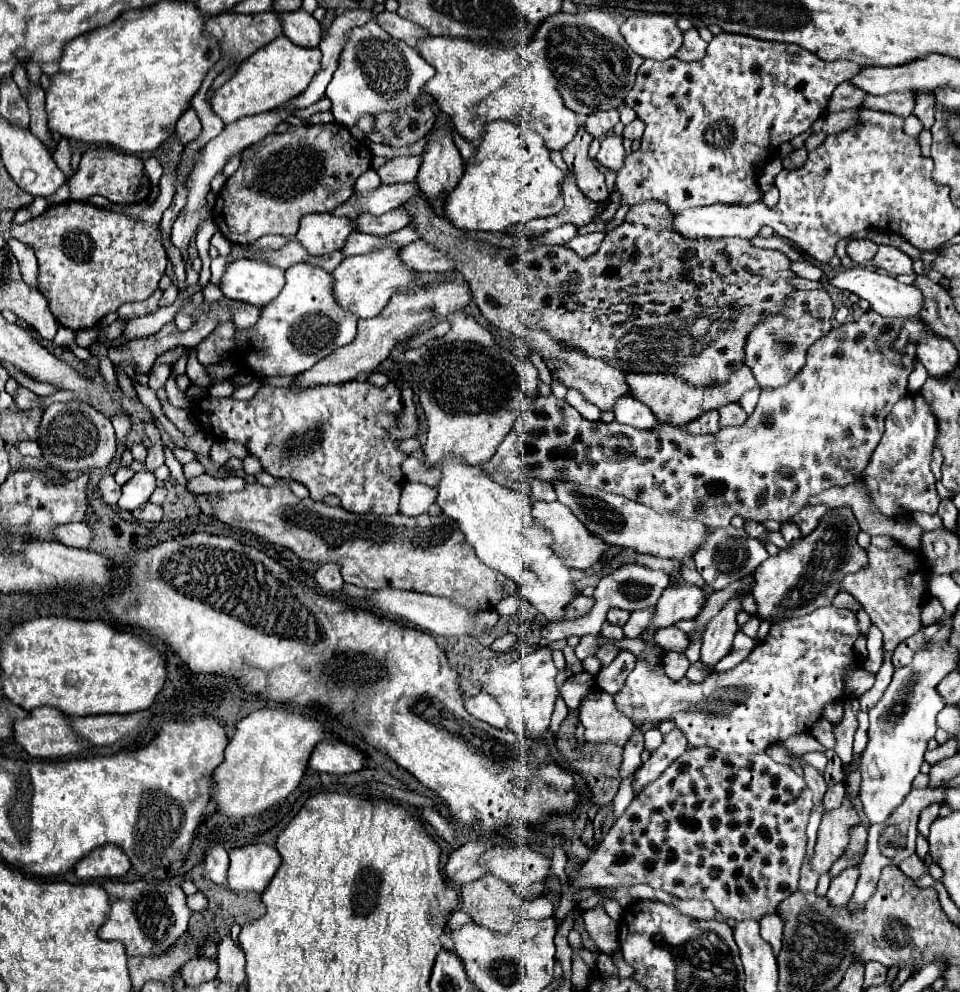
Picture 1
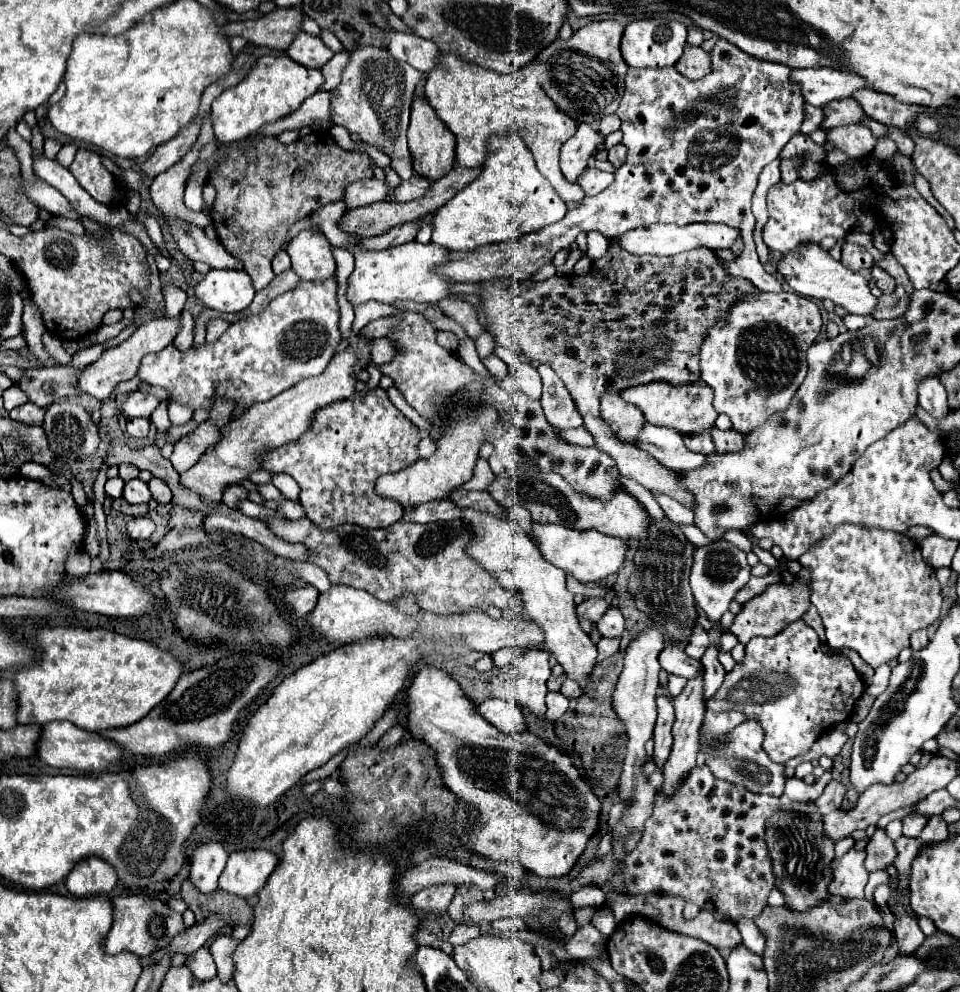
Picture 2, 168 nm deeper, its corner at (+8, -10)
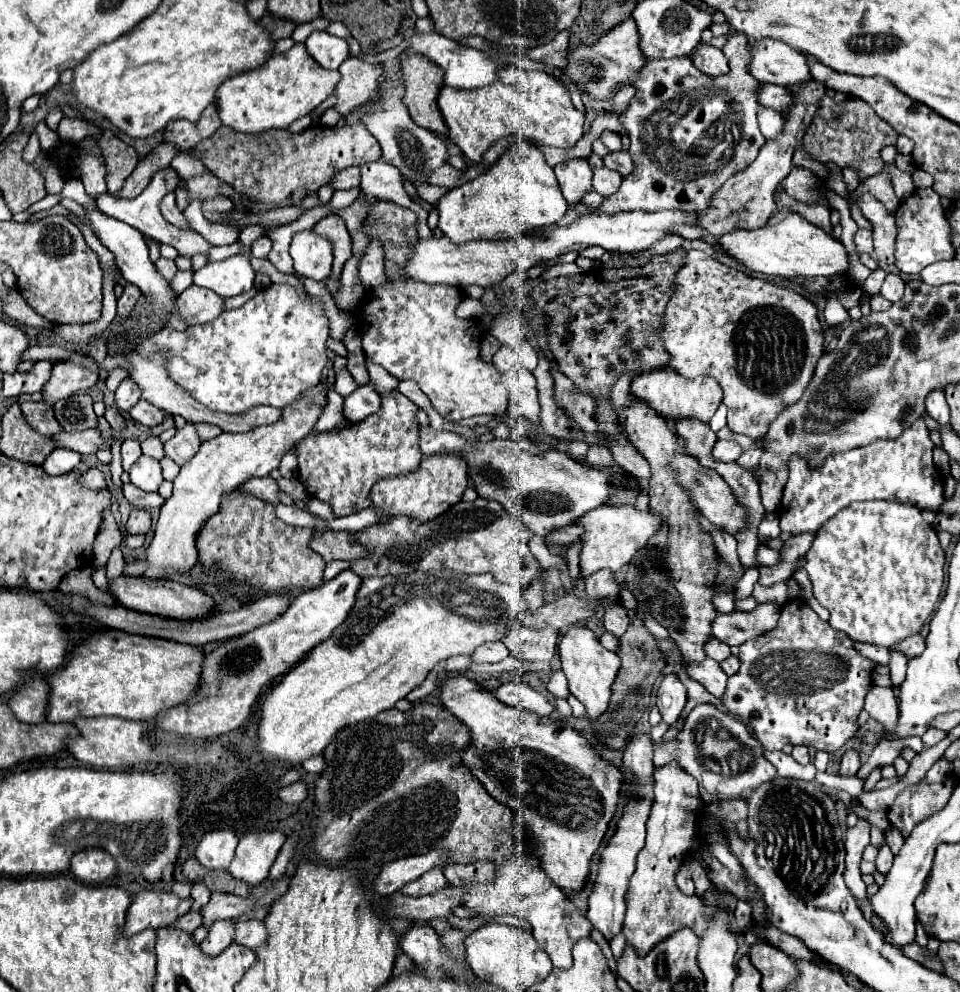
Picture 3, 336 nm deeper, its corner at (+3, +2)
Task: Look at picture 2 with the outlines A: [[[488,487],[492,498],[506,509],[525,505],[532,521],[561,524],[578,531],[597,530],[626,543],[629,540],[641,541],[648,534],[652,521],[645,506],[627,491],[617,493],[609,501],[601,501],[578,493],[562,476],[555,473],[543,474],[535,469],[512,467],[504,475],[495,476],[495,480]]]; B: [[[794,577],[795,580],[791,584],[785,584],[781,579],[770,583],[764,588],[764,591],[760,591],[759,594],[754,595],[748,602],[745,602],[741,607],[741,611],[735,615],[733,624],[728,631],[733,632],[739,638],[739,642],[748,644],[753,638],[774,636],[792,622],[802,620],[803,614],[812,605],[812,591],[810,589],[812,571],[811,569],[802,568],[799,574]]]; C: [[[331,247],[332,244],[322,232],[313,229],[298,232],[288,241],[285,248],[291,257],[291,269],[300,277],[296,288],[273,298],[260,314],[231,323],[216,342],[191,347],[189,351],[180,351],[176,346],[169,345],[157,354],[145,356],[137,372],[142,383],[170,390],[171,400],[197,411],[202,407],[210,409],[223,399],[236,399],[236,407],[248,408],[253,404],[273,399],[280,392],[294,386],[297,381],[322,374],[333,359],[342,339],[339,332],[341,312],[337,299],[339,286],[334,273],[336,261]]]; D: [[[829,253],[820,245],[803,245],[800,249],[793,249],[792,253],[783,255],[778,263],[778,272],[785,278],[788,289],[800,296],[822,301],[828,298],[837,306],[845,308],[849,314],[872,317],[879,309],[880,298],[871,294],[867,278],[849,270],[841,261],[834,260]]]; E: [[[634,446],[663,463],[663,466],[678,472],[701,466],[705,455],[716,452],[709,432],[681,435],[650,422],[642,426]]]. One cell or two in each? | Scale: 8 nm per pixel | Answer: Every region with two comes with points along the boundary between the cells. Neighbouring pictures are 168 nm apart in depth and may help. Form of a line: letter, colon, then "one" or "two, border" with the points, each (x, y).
A: one
B: one
C: two, border (334, 273), (320, 281), (300, 281)
D: one
E: two, border (682, 435), (683, 443), (689, 449), (704, 455)

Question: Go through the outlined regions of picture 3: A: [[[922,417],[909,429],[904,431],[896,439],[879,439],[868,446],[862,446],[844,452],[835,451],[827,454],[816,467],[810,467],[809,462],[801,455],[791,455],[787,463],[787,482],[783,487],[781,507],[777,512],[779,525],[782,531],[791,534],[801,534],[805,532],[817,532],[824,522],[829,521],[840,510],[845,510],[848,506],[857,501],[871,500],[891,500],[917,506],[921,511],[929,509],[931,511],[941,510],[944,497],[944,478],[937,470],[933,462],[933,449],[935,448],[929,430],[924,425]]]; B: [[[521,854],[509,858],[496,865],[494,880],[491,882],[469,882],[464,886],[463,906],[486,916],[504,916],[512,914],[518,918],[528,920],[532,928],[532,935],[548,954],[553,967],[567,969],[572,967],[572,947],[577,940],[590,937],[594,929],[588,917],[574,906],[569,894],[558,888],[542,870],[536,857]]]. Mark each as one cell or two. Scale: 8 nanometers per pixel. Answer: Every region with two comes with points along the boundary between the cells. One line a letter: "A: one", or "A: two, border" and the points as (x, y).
A: one
B: one

